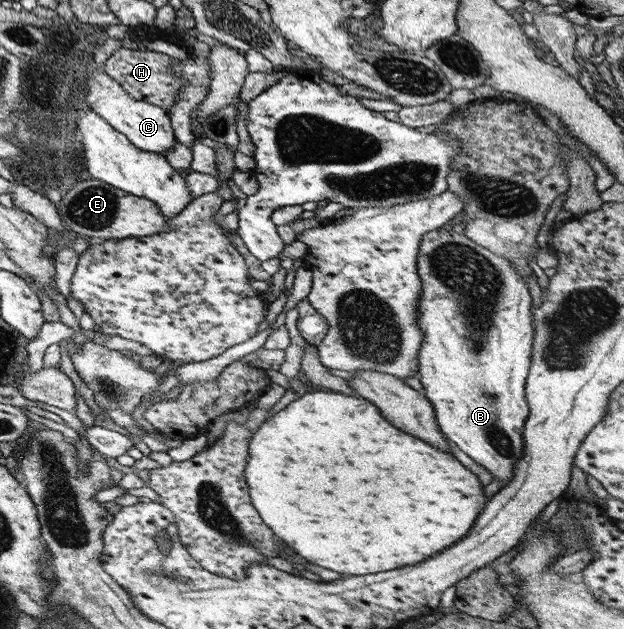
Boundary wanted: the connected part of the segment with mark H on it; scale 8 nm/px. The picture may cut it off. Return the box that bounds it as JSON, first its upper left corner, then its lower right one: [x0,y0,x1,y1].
[103,47,183,111]

